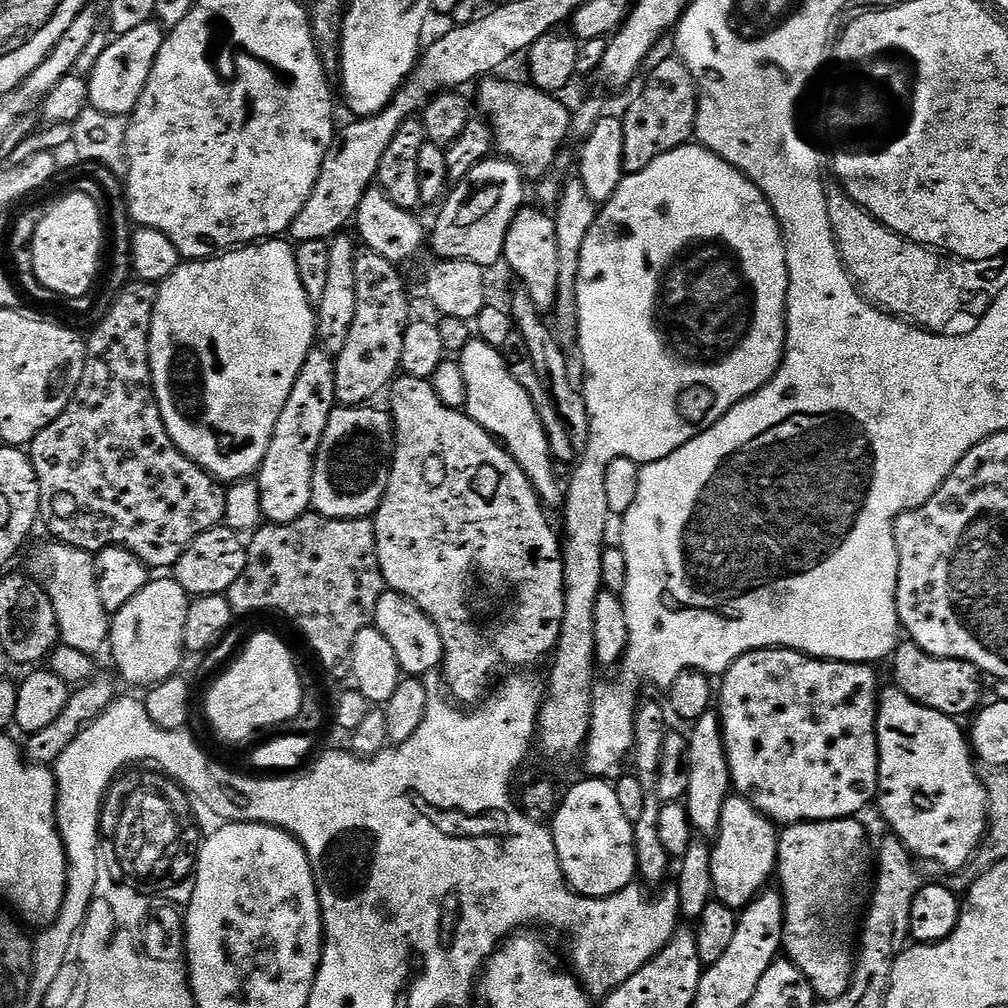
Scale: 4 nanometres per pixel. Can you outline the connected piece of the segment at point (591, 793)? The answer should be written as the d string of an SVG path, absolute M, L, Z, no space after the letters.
M587 777L561 797L550 822L564 880L580 896L615 896L637 879L633 821L626 818L615 785L601 777Z

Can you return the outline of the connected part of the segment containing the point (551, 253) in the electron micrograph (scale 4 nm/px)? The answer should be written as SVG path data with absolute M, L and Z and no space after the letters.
M525 206L520 209L506 234L502 260L518 281L519 287L526 289L530 294L534 306L538 306L541 313L548 314L556 306L558 270L560 267L558 266L556 221L549 213L547 216L544 212L547 211L536 206Z

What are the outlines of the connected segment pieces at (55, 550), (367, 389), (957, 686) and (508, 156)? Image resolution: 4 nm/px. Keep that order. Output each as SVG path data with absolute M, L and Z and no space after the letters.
M48 542L28 560L27 575L44 588L56 611L60 640L74 650L89 654L105 651L110 631L110 613L102 606L102 594L96 581L96 558L91 552L83 552L68 544Z
M357 251L354 262L354 291L358 310L354 310L354 326L346 337L346 346L334 357L334 394L337 405L359 408L373 403L375 396L389 391L401 371L402 338L410 323L408 288L400 277L401 269L382 254Z
M900 642L890 657L891 664L892 672L896 675L895 687L900 688L914 702L928 706L930 710L961 718L960 716L968 715L971 717L981 707L980 695L984 692L985 681L981 672L970 662L931 656L917 644Z
M485 78L479 81L476 92L476 104L481 108L483 119L492 126L494 148L503 159L516 164L518 170L528 182L539 182L549 175L548 172L556 164L564 143L570 140L572 130L572 112L551 92L532 87L531 83L515 84L512 80L496 80L500 78Z

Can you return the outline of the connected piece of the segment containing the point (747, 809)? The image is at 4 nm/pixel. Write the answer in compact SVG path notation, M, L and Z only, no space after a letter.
M729 795L726 806L722 806L720 828L716 831L711 845L712 891L715 899L726 906L743 910L751 900L769 887L768 879L773 879L778 858L777 825L752 805L745 796Z

